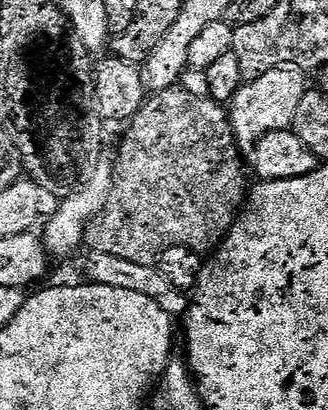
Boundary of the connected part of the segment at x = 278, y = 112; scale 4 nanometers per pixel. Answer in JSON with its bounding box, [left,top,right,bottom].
[230,66,306,146]

